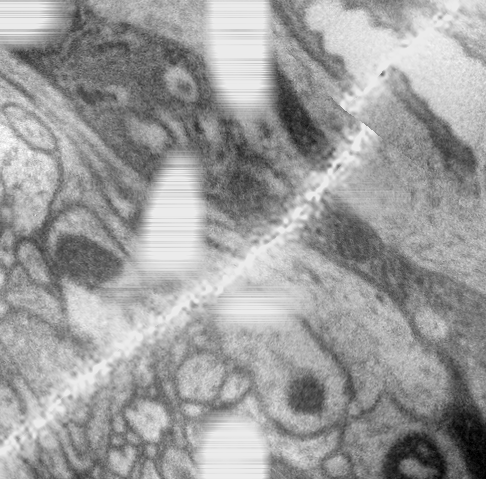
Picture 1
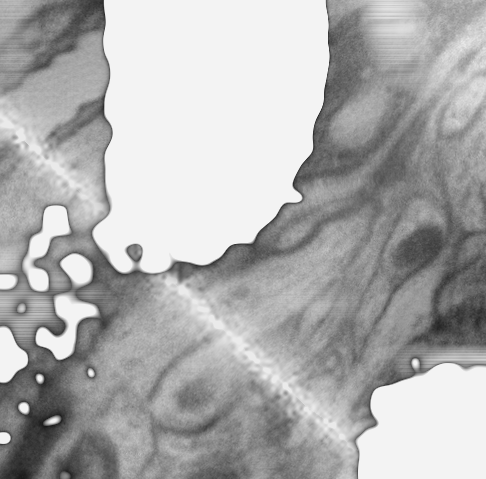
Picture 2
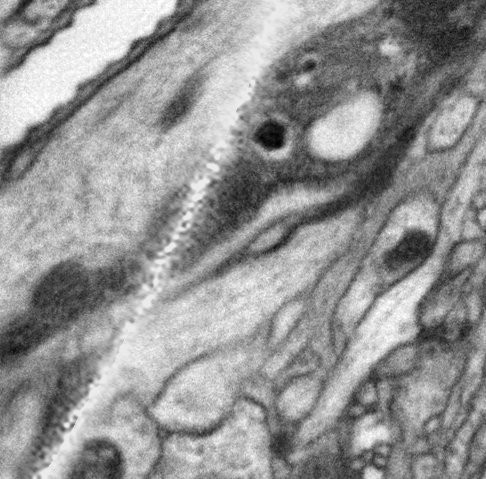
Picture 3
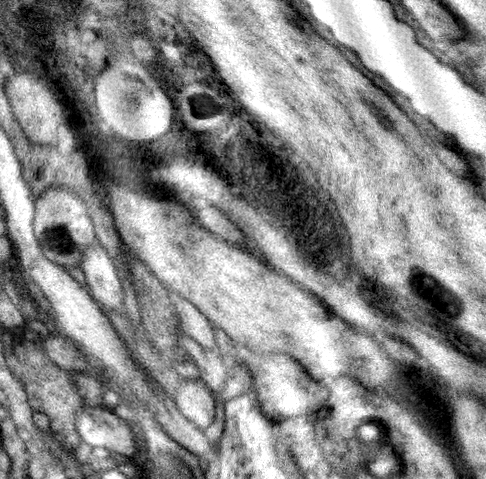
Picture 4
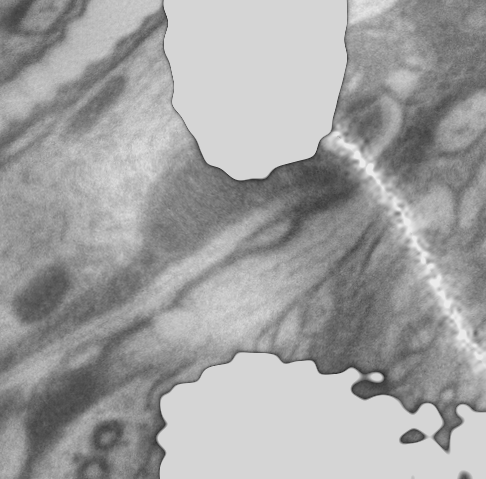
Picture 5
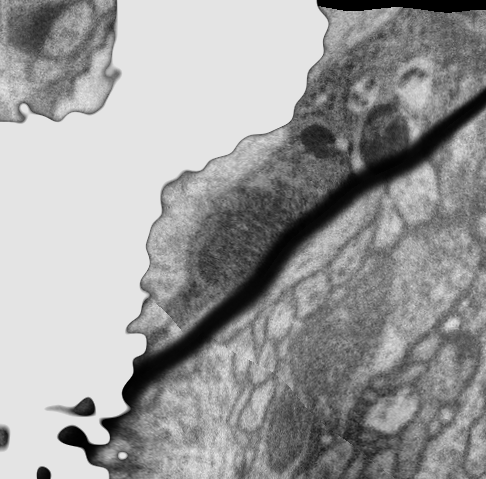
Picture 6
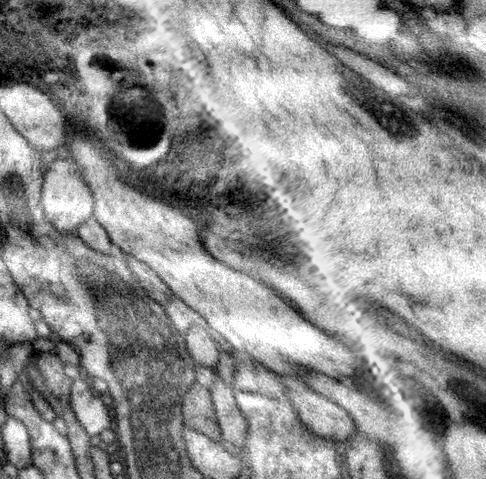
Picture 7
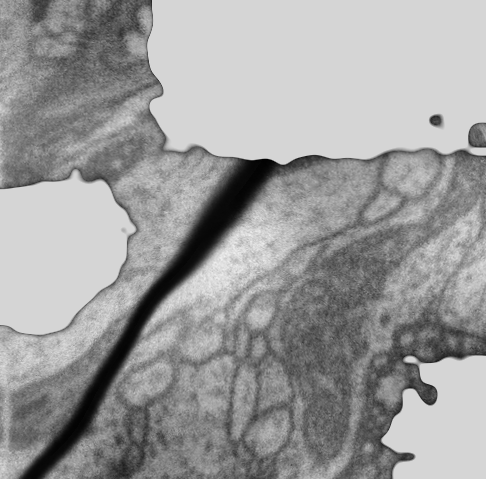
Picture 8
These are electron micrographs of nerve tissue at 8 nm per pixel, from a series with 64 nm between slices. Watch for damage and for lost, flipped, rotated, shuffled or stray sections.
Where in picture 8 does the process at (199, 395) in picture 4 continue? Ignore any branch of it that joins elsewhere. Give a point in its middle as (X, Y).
(275, 387)

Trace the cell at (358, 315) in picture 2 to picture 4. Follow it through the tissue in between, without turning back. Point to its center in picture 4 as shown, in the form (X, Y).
(106, 286)

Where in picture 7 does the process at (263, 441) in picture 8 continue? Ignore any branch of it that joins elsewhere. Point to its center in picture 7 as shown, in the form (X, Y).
(218, 465)

